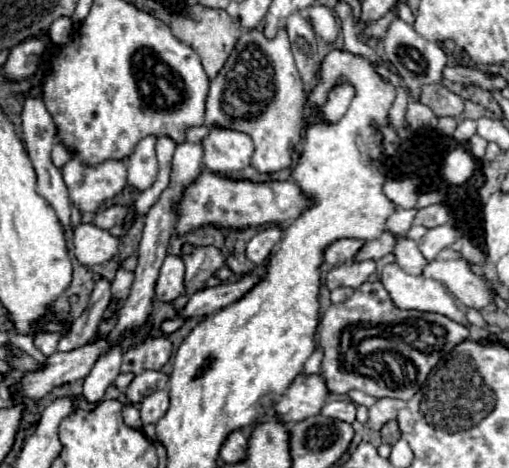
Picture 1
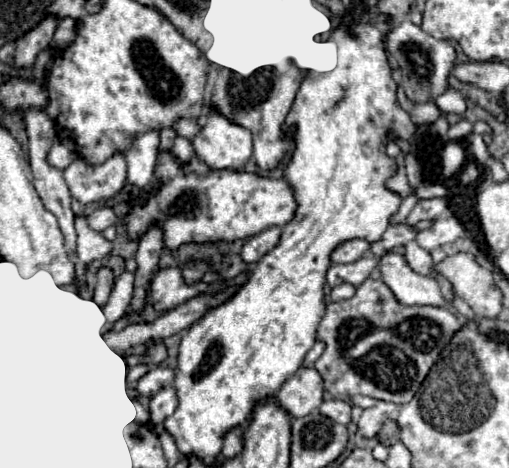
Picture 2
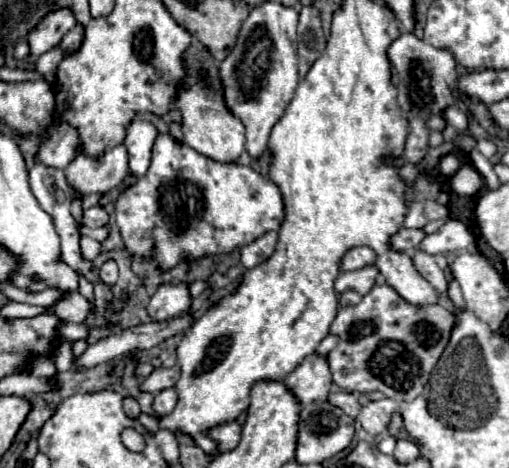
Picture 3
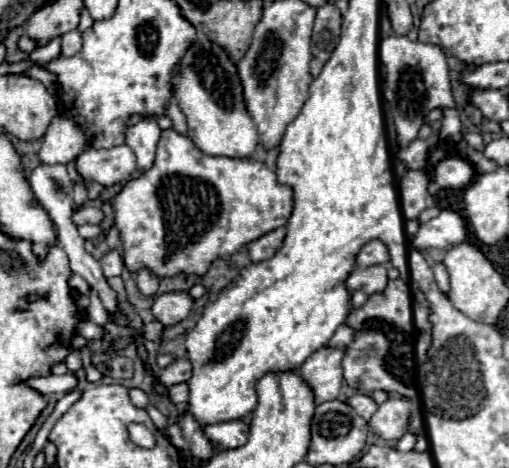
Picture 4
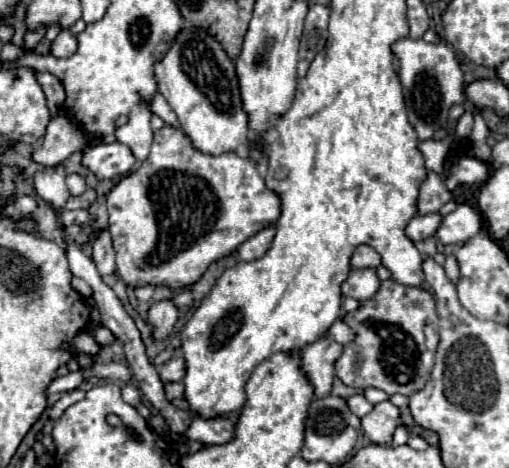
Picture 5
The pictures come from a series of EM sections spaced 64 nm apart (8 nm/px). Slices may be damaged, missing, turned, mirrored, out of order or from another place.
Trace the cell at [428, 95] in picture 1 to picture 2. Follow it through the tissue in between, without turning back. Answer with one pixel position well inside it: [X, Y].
[452, 101]

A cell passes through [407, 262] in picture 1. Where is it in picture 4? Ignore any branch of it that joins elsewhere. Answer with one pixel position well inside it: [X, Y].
[474, 415]

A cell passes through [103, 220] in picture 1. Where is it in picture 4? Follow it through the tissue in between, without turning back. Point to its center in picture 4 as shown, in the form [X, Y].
[87, 215]

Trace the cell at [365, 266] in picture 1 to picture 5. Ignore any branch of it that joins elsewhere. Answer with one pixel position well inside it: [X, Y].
[362, 283]

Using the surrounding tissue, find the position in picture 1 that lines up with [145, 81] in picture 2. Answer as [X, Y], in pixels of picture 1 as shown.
[143, 80]

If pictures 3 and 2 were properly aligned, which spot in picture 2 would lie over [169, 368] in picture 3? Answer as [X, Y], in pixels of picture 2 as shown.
[170, 364]

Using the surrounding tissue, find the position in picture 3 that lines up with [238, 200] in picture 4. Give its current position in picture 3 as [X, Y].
[227, 201]

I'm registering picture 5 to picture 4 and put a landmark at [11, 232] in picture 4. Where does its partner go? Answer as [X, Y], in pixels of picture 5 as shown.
[8, 232]

